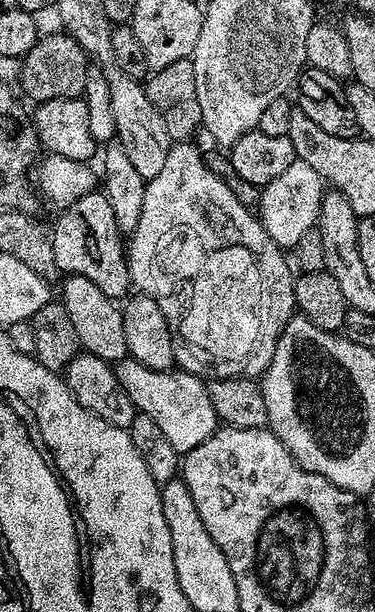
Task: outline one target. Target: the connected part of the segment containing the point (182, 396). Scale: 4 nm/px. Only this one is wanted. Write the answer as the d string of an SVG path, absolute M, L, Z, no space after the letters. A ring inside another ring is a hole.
M129 356L120 359L114 366L120 388L124 388L124 392L132 400L135 411L152 416L152 420L156 420L156 424L164 428L164 436L168 436L172 448L176 448L179 455L184 455L196 448L196 444L204 444L204 440L212 436L220 423L216 408L212 408L209 385L186 370L177 370L144 368L140 360Z

